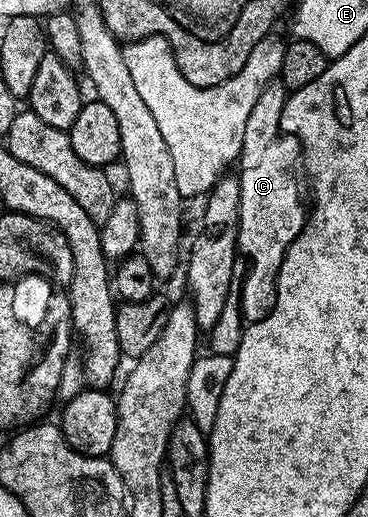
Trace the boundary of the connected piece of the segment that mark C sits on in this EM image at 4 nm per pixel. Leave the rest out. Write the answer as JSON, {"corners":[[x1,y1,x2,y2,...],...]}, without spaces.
{"corners":[[274,81,257,97,245,123,245,136,237,162,241,187,238,252,251,265,248,263,240,284,240,308,244,320,249,323,267,317,276,306,280,265,293,239,304,229,306,221,307,209,299,197,297,177,302,149,299,140,291,134,284,134,280,127,281,112,288,96,289,91,283,83]]}

